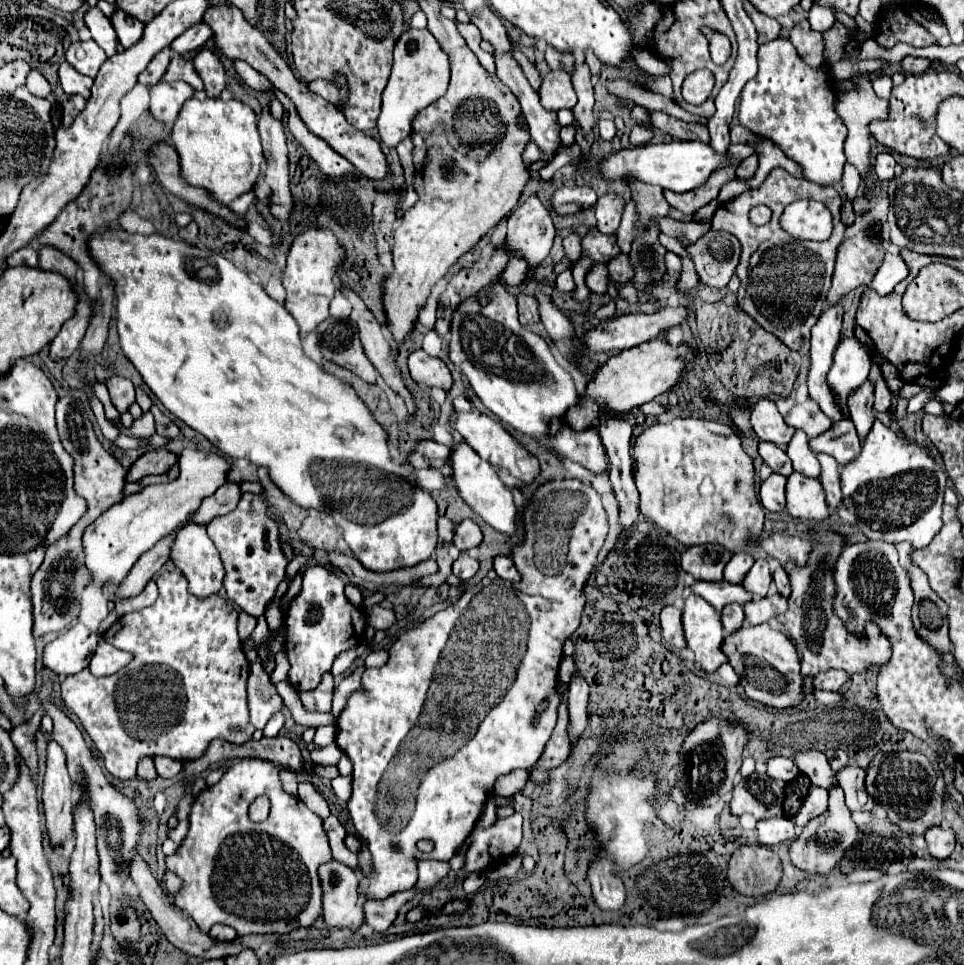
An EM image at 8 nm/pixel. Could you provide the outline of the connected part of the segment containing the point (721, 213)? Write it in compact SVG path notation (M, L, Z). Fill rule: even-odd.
M774 169L758 189L750 189L748 193L742 193L728 203L722 203L712 217L714 229L728 231L736 235L742 243L742 259L740 267L736 269L742 281L738 291L740 307L766 331L774 333L786 347L794 351L808 343L810 329L820 317L820 311L826 307L826 293L830 289L836 251L844 239L846 229L840 219L840 207L842 197L834 191L834 187L818 187L816 183L792 177L784 169ZM798 199L822 201L830 209L830 213L834 215L834 239L826 239L820 243L802 241L780 229L778 217L788 203ZM756 205L766 205L772 209L772 219L764 227L756 227L748 219L748 211Z

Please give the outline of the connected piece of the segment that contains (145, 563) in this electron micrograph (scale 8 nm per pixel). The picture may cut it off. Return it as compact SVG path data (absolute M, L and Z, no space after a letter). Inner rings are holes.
M172 531L172 535L166 535L164 539L160 539L160 543L156 543L156 547L152 547L152 551L146 551L136 561L136 567L132 567L132 571L128 573L124 583L120 583L120 587L116 591L118 597L134 597L146 587L146 583L154 577L154 573L158 573L164 567L164 563L168 561L174 537L176 537L176 531Z

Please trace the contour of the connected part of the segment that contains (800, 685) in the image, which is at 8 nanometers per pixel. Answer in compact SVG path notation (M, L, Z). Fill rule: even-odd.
M732 603L722 609L722 625L724 633L728 635L724 639L722 651L726 653L734 671L740 675L740 685L744 687L746 697L772 709L790 709L800 705L806 695L806 689L804 689L804 675L800 673L800 657L794 643L784 633L770 629L768 623L754 627L752 625L742 627L742 623L744 623L742 605Z

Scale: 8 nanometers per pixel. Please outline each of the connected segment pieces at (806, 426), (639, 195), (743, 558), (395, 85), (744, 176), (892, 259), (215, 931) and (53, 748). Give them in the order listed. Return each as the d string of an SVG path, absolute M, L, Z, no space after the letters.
M812 399L802 405L794 405L784 421L794 429L802 429L808 437L818 437L832 427L832 421L820 411L820 407Z
M630 179L630 189L632 189L632 199L636 201L638 207L638 227L646 225L654 217L666 217L668 215L668 201L662 195L662 189L656 185L640 183L638 179Z
M736 553L736 555L732 555L730 563L724 569L724 579L728 583L738 583L740 585L744 581L744 575L750 571L752 565L754 565L754 557L752 555Z
M408 29L396 43L392 73L382 95L382 113L378 117L378 131L388 147L396 147L412 133L412 119L446 93L448 79L448 55L440 49L432 33L428 29Z
M750 155L750 157L746 157L746 159L740 163L740 167L736 169L736 179L740 179L740 181L748 181L748 179L752 179L757 168L758 155Z
M886 253L882 267L878 269L874 281L870 283L870 287L874 287L878 291L878 295L888 295L900 281L904 281L904 277L910 273L906 261L902 259L902 255L898 253Z
M214 925L208 935L212 939L218 939L218 941L232 941L232 939L238 937L238 933L232 927L228 927L228 925Z
M56 741L48 743L46 775L42 783L42 803L44 803L50 843L54 849L58 849L72 835L74 829L72 821L74 795L72 795L72 781L66 771L66 755Z

